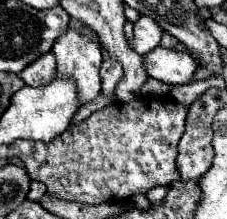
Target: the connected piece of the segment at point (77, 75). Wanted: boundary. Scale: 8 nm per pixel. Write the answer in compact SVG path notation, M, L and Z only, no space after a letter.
M71 18L67 32L55 42L53 54L57 58L57 74L73 74L81 102L91 102L101 90L101 44L85 34L85 28L81 20Z

